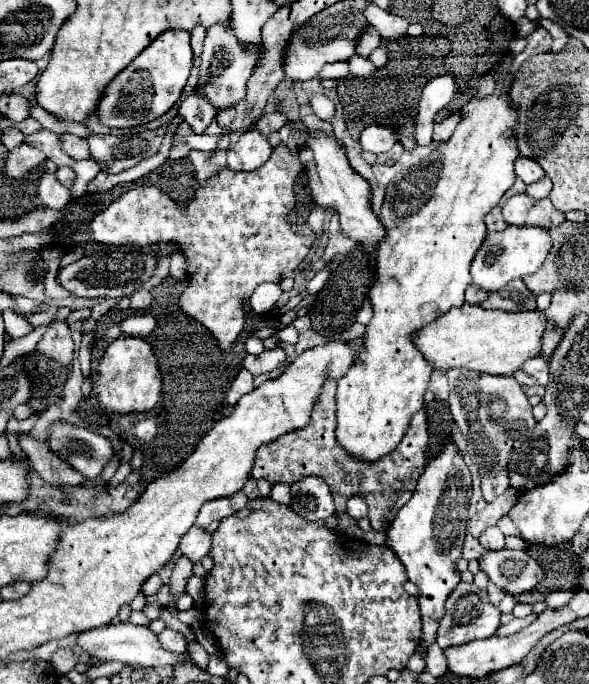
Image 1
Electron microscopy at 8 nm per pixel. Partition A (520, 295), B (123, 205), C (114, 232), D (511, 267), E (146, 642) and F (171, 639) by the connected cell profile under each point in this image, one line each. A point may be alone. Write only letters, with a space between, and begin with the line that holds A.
A
B C
D
E
F

